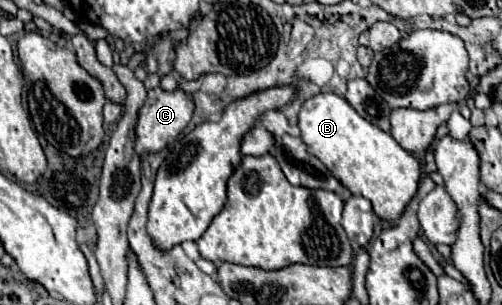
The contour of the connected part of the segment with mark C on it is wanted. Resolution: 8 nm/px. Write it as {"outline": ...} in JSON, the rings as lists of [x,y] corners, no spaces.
{"outline":[[[154,87],[148,91],[148,97],[138,113],[138,123],[136,123],[136,151],[140,155],[162,151],[168,141],[174,141],[180,131],[188,125],[194,113],[194,101],[192,97],[182,91],[182,87],[176,87],[174,91],[164,91],[160,87]]]}

